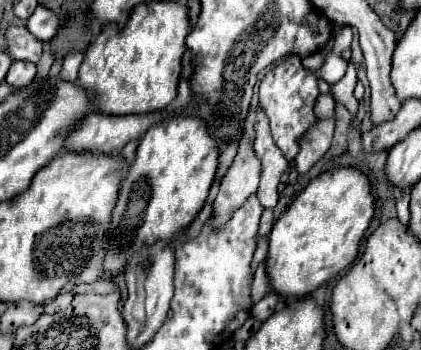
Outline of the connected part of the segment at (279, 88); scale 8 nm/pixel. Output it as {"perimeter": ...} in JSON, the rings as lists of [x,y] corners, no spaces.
{"perimeter":[[[349,26],[343,27],[340,31],[337,31],[335,35],[335,45],[333,45],[333,51],[331,55],[325,59],[323,67],[317,71],[317,73],[309,73],[301,67],[301,59],[299,57],[287,57],[281,65],[273,67],[261,81],[259,85],[259,101],[265,109],[265,115],[269,117],[269,125],[271,125],[271,135],[273,135],[273,141],[275,145],[283,151],[285,159],[289,163],[293,163],[299,147],[297,147],[297,141],[301,139],[301,135],[317,121],[315,119],[315,113],[313,113],[313,105],[315,105],[315,99],[319,95],[319,87],[317,87],[317,79],[323,79],[327,81],[329,85],[331,83],[337,83],[345,71],[347,71],[347,61],[339,57],[339,53],[343,49],[350,47],[353,38],[352,29]]]}

